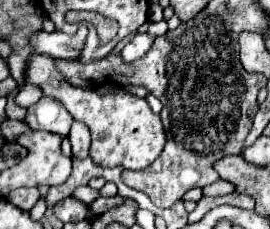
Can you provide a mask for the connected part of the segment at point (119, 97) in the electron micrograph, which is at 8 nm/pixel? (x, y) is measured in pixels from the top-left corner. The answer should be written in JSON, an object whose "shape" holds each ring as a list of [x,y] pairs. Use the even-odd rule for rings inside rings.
{"shape":[[[33,54],[29,56],[25,68],[25,84],[35,84],[43,90],[45,96],[53,96],[61,100],[67,112],[89,126],[91,130],[91,150],[95,162],[123,166],[129,170],[143,170],[149,166],[165,146],[165,130],[161,118],[151,112],[149,104],[143,98],[135,98],[125,90],[115,90],[111,94],[101,94],[99,90],[87,88],[71,88],[63,76],[59,76],[53,58]]]}

